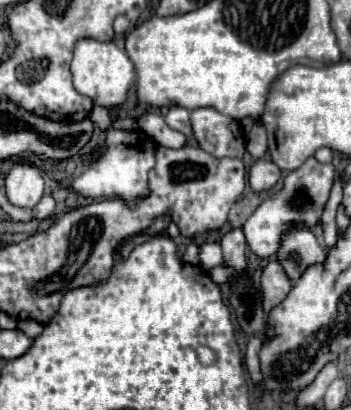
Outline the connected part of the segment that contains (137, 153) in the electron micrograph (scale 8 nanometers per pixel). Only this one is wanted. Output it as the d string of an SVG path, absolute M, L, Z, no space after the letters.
M94 107L90 119L106 131L106 147L102 155L88 165L88 169L74 181L78 193L86 197L120 197L128 207L136 207L140 199L148 197L148 171L156 165L156 143L144 131L114 129L110 115L104 107Z

